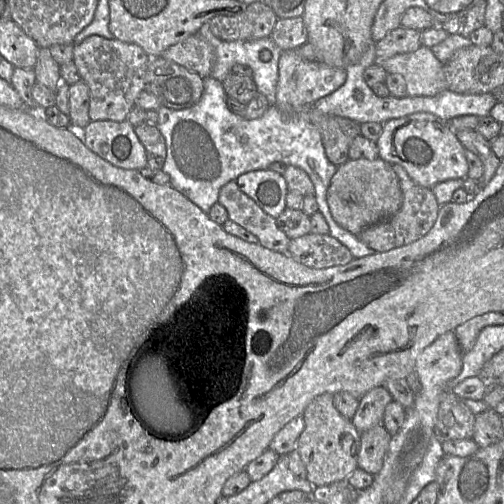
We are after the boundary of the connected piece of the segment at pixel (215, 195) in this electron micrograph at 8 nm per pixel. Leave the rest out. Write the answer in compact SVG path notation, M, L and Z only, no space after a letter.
M212 77L204 78L204 91L200 100L186 109L172 109L161 106L157 127L164 136L167 155L162 171L170 176L170 185L208 213L218 202L220 189L230 181L236 181L241 175L249 171L268 169L273 162L282 162L287 166L303 169L310 177L314 188L318 211L322 213L329 226L331 236L345 245L354 258L362 258L377 253L368 247L357 236L342 228L333 218L328 202L327 191L332 177L338 166L326 156L321 134L316 126L302 117L284 115L276 105L270 105L266 112L257 119L246 119L230 111L226 104L227 94L223 85Z

